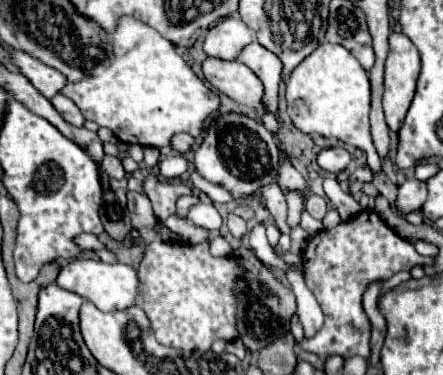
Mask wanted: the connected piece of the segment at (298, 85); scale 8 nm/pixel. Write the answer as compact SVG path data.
M320 43L312 55L308 55L286 81L288 115L302 133L316 133L322 137L334 137L348 147L358 147L368 155L368 167L380 171L380 157L370 135L370 81L368 73L356 61L356 57L342 45Z

